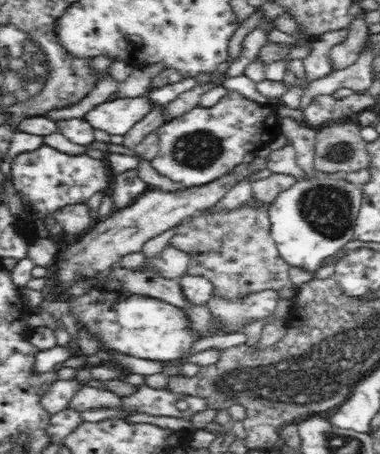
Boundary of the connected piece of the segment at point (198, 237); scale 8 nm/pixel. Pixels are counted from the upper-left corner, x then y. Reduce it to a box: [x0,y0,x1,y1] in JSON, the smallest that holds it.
[168,197,297,299]

